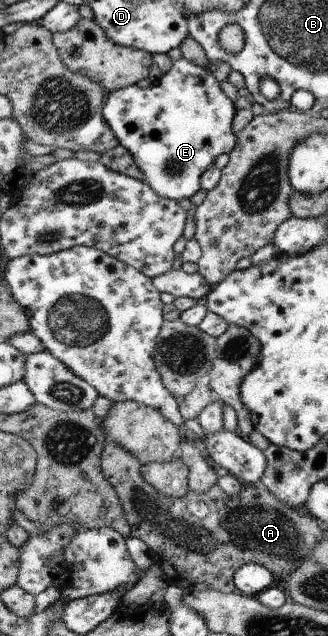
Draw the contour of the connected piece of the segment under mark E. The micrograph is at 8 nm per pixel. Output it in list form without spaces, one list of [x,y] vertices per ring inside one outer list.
[[[180,59],[146,88],[132,84],[106,92],[102,116],[118,144],[133,158],[142,181],[157,196],[177,202],[193,196],[200,188],[201,174],[217,156],[235,146],[231,119],[237,109],[232,102],[219,89],[208,68]]]

